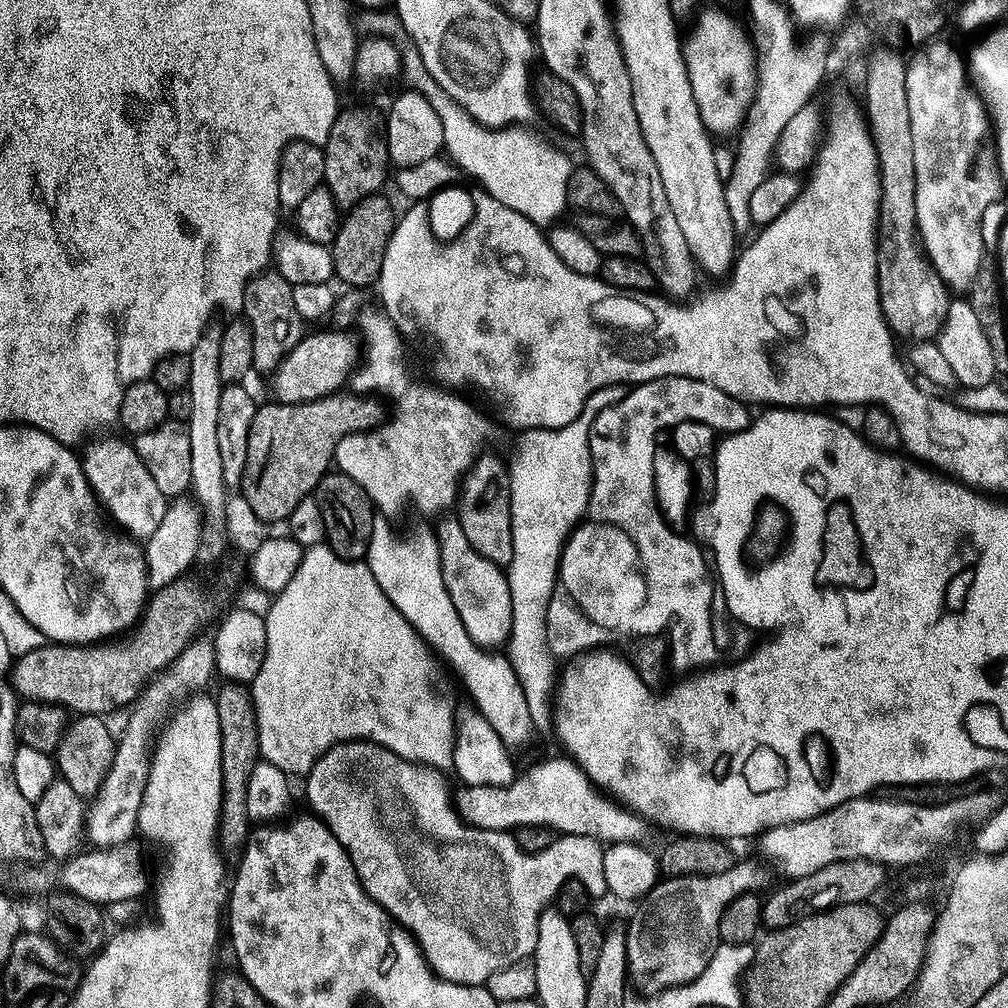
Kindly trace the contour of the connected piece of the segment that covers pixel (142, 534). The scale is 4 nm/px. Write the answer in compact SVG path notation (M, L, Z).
M112 434L101 435L104 436L101 440L83 445L85 448L84 452L82 451L82 467L85 478L88 480L89 487L102 501L103 507L109 513L112 511L116 515L115 523L131 539L137 542L147 541L162 523L170 503L169 497L164 496L162 490L158 490L154 478L150 478L150 470L146 470L135 447L129 441L127 444L116 436L108 435Z

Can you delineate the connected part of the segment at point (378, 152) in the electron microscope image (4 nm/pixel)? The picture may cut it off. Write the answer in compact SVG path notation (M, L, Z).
M352 108L349 112L341 111L337 115L334 126L328 135L328 141L322 145L324 154L324 179L323 187L330 190L330 194L334 198L336 207L341 210L351 210L356 205L361 204L367 196L377 195L381 191L380 188L384 183L389 183L390 172L388 176L388 168L390 169L390 161L388 158L388 139L384 136L384 124L382 116L376 112L371 112L368 108Z

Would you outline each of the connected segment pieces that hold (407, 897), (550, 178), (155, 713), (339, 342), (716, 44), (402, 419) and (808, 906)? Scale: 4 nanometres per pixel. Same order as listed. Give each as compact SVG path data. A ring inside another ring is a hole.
M349 738L344 744L336 744L330 750L323 752L321 756L315 757L308 770L308 781L304 784L304 796L308 799L309 806L312 807L309 808L311 815L319 816L320 821L330 830L330 834L334 834L334 838L338 838L338 842L346 850L354 870L358 874L360 885L364 887L364 893L371 896L374 903L382 905L397 924L401 924L405 930L412 933L412 937L420 945L424 959L428 961L429 968L441 980L449 980L455 984L484 986L487 985L490 974L494 974L494 970L502 970L519 960L528 960L536 948L540 914L553 903L552 899L559 894L560 887L567 880L577 880L592 896L605 895L608 892L604 873L604 848L599 840L591 840L585 836L560 834L555 837L556 841L553 844L552 841L545 843L541 852L526 853L520 848L511 831L482 830L467 824L457 814L453 793L450 788L448 792L448 784L440 777L443 775L439 771L429 768L427 764L413 764L411 760L403 760L401 756L386 750L381 744L373 744L370 740Z
M408 50L402 56L402 76L409 80L411 87L417 92L423 92L425 96L431 98L434 110L442 118L442 130L444 131L444 147L447 159L455 164L461 173L473 176L481 184L483 191L489 196L493 196L502 206L510 206L518 214L522 214L526 219L537 226L552 226L556 220L568 208L568 195L566 194L566 182L570 178L574 164L570 162L560 152L551 152L540 140L535 140L530 133L524 132L523 127L509 126L507 128L491 129L472 119L464 109L457 106L454 101L449 100L443 94L437 94L438 89L435 82L428 77L428 71L424 68L424 63L419 54L414 50Z
M196 638L185 644L170 667L147 683L136 697L134 707L131 709L133 712L128 716L128 725L124 728L124 737L121 735L116 745L114 762L108 768L104 781L100 783L99 792L91 797L86 808L84 831L86 840L92 843L89 845L93 849L117 848L119 844L129 843L137 835L138 810L142 806L142 794L148 781L150 745L153 743L154 735L169 719L177 701L197 690L207 689L204 687L207 686L208 679L216 672L212 641L208 638L200 639ZM176 699L178 700L175 702Z
M316 332L305 335L304 339L294 345L287 355L276 367L275 372L271 373L272 392L277 401L282 404L304 404L308 400L320 400L324 396L331 396L339 393L340 388L348 380L348 375L353 375L354 369L358 364L358 344L351 340L344 332Z
M716 8L702 12L695 17L692 33L683 41L684 65L704 129L716 138L735 137L744 127L756 99L758 48L743 32L743 26L726 13Z
M432 384L410 385L408 404L397 410L393 420L391 417L370 432L346 435L336 447L335 467L358 482L375 511L385 517L394 518L408 503L424 516L439 517L443 508L453 507L458 500L458 481L476 463L480 447L488 440L483 414L459 400L455 391Z
M868 859L843 860L831 863L815 871L814 874L799 876L787 881L786 886L774 891L761 903L761 925L769 931L784 929L786 926L800 922L816 912L835 908L839 904L865 903L883 884L887 867Z

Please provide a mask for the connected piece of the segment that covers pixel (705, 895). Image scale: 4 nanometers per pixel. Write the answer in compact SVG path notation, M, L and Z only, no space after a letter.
M742 862L722 874L661 879L635 905L636 913L626 924L624 945L631 987L637 988L637 993L655 996L698 978L710 966L710 958L720 944L718 922L722 922L722 914L741 896L749 895L755 884L755 870Z

